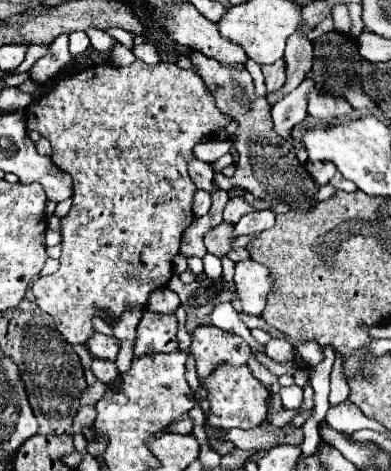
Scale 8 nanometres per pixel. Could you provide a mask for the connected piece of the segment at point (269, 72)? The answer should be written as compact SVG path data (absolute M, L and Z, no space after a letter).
M277 60L273 64L269 64L267 68L263 68L263 76L265 76L265 86L267 86L267 94L281 88L285 84L285 60Z

